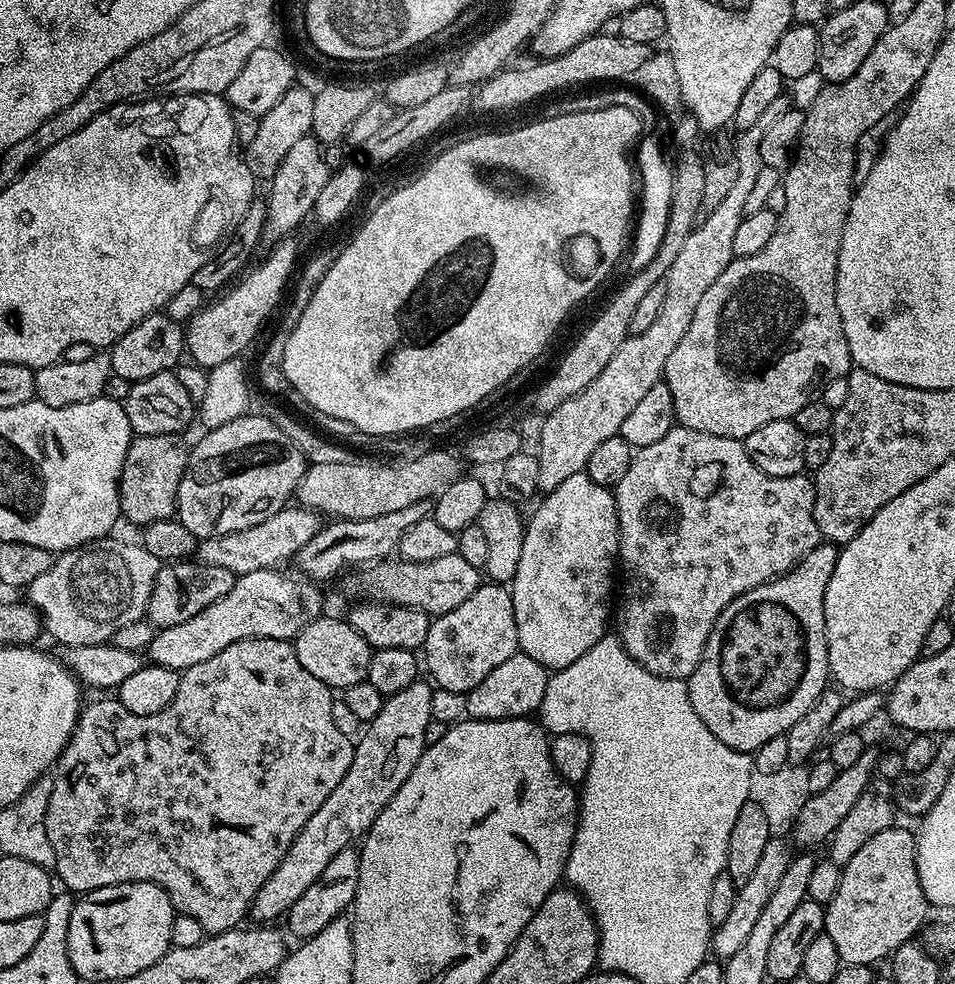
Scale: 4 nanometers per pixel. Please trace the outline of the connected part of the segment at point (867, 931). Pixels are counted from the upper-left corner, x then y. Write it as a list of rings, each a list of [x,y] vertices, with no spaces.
[[[893,826],[882,830],[882,834],[874,834],[874,838],[870,838],[870,842],[866,842],[866,846],[862,846],[862,850],[858,850],[858,854],[854,854],[854,858],[842,866],[842,882],[838,882],[838,894],[834,894],[824,910],[823,935],[832,939],[843,963],[862,962],[876,966],[879,960],[887,961],[892,952],[907,940],[913,939],[928,920],[926,918],[930,905],[918,878],[916,838],[911,831],[908,833],[900,827]]]

